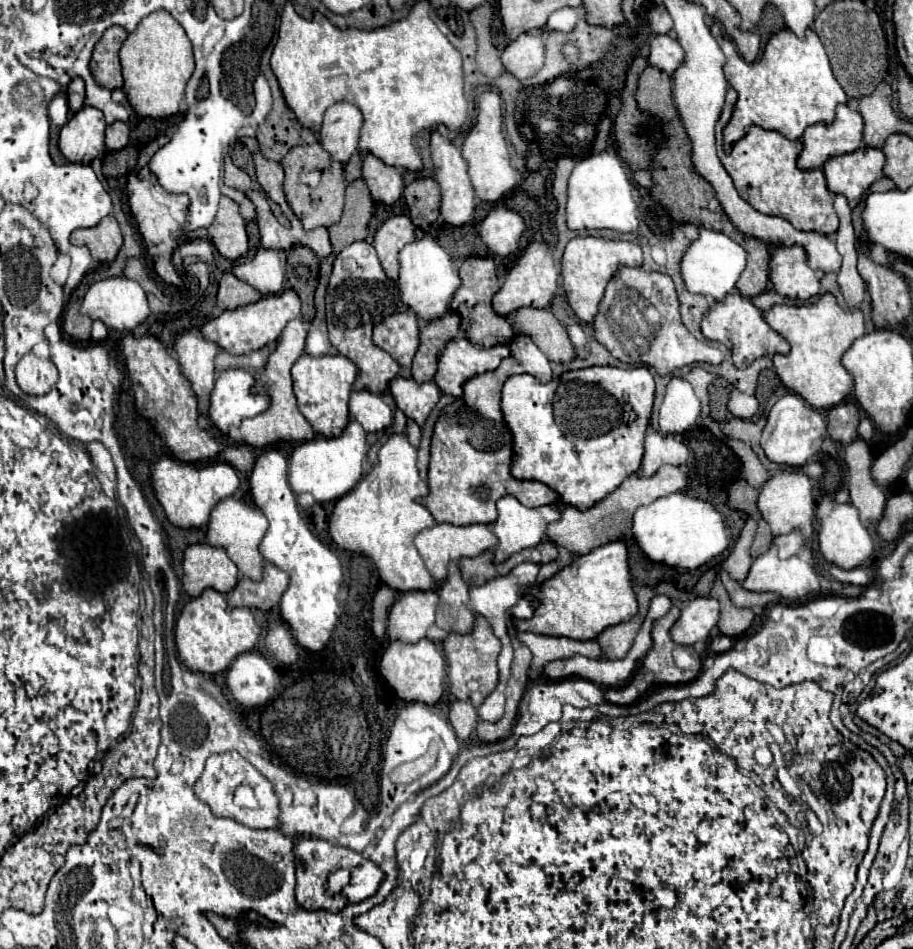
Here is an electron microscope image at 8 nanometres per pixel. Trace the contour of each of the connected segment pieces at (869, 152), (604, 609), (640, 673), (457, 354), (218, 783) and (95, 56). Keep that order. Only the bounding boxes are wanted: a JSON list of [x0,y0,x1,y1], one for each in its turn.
[[824,147,884,207],[516,541,638,641],[604,607,692,705],[434,337,510,397],[194,751,280,829],[90,25,128,89]]

